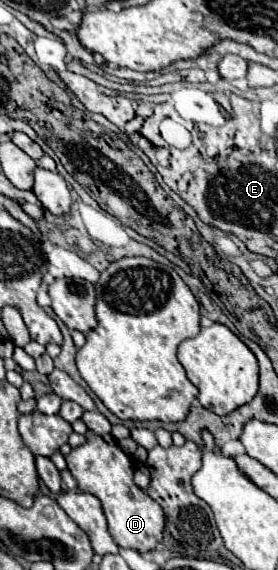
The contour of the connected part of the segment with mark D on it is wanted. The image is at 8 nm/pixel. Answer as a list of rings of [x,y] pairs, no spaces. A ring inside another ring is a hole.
[[[88,431],[86,443],[78,449],[72,449],[72,453],[66,455],[66,463],[78,483],[78,491],[92,493],[100,501],[102,511],[108,519],[108,531],[118,547],[128,547],[146,553],[162,541],[162,507],[156,501],[150,501],[150,497],[146,497],[146,493],[132,481],[132,461],[118,445],[110,445],[100,435]]]

